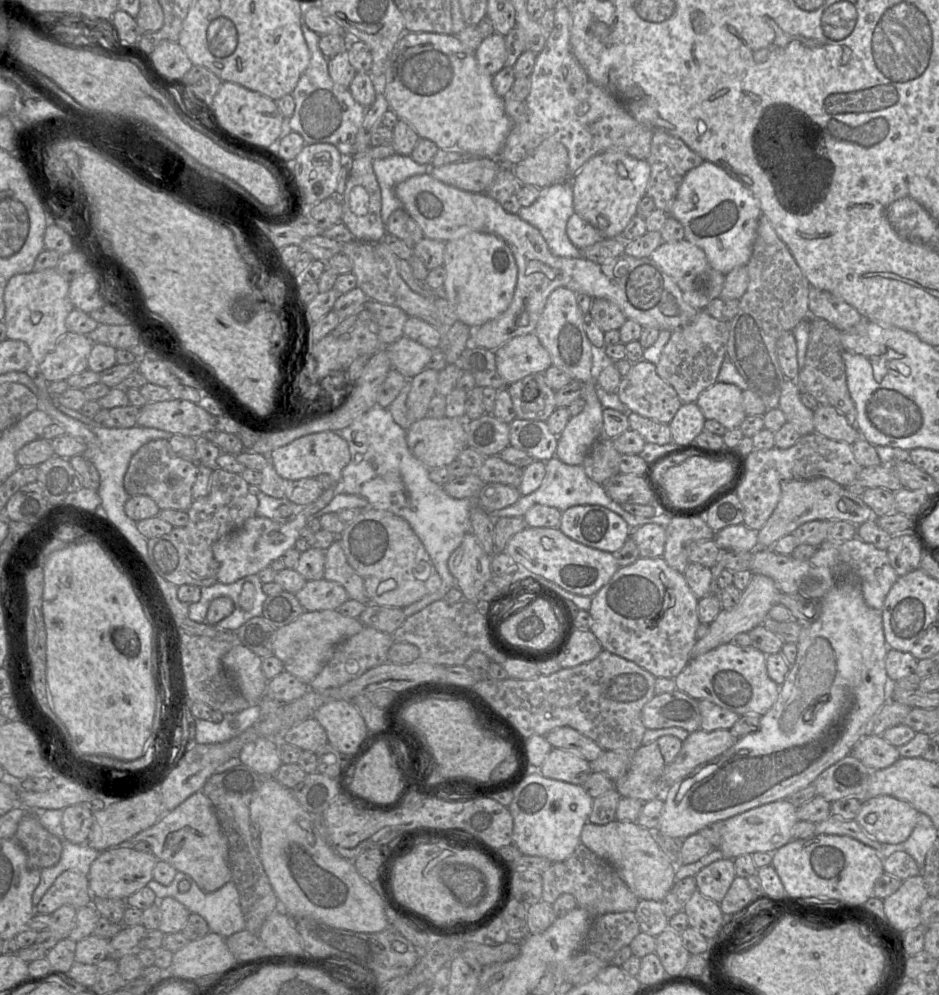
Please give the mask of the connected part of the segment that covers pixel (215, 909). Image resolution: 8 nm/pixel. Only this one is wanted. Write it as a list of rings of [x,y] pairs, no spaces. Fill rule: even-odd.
[[[178,871],[172,883],[168,886],[163,886],[154,879],[149,881],[147,886],[155,893],[158,900],[172,897],[183,904],[190,913],[196,913],[202,916],[207,922],[210,932],[219,934],[223,938],[228,938],[237,932],[245,930],[245,919],[240,906],[239,892],[232,880],[220,889],[207,893],[199,888],[191,876]],[[183,880],[189,882],[190,889],[187,892],[181,893],[178,890],[178,884]]]

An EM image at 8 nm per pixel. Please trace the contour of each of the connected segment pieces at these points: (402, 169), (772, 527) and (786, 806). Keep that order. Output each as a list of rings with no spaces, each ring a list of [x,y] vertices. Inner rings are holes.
[[[394,154],[384,159],[373,160],[373,171],[381,191],[381,218],[385,224],[393,211],[402,208],[401,201],[395,195],[395,187],[413,175],[429,173],[431,164],[418,164],[411,156]]]
[[[827,477],[802,480],[783,480],[780,500],[765,525],[758,530],[758,543],[772,549],[781,538],[791,534],[800,525],[813,520],[839,519],[856,526],[874,517],[873,511],[861,496]]]
[[[787,799],[752,808],[723,821],[718,849],[728,859],[755,852],[773,853],[792,840],[792,828],[797,821],[797,807]]]

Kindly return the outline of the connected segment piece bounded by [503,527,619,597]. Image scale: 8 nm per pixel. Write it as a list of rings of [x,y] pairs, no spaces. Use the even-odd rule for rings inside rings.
[[[527,527],[509,539],[503,552],[522,570],[541,575],[563,589],[581,596],[595,595],[619,569],[613,553],[572,540],[559,528]]]

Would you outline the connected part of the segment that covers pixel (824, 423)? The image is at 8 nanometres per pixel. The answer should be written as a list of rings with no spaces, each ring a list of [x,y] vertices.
[[[820,403],[814,411],[814,428],[815,432],[827,438],[850,445],[861,437],[856,425],[850,424],[841,412],[833,406]]]

